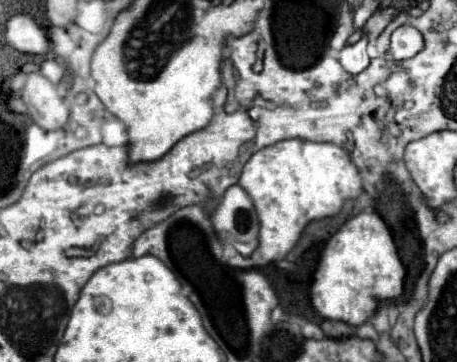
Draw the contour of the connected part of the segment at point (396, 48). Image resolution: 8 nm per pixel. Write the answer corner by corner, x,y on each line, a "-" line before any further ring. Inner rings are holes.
405,24
401,28
397,28
391,34
391,46
389,46
389,54
395,60
407,60
413,58
417,52
423,50
423,36
419,34
419,30
415,30
413,26

